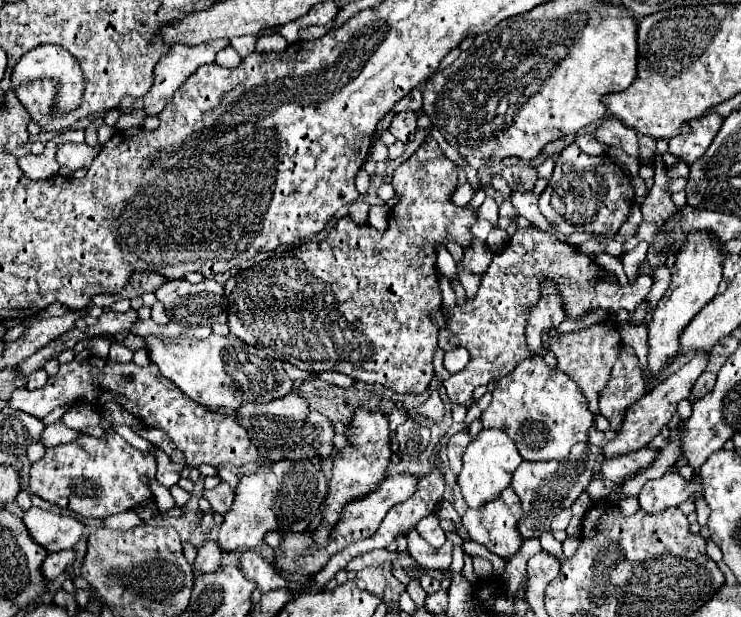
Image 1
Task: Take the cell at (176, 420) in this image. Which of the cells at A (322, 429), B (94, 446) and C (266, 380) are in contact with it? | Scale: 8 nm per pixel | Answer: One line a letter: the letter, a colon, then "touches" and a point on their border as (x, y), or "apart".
A: touches (249, 437)
B: apart
C: touches (178, 387)

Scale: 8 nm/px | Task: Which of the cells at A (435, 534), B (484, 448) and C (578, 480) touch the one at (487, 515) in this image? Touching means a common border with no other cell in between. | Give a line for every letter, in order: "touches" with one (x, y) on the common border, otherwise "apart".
A: apart
B: touches (490, 500)
C: touches (522, 511)

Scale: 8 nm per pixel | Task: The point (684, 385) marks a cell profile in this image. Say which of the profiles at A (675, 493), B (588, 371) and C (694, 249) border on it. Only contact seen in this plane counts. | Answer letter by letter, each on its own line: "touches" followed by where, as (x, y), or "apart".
A: apart
B: apart
C: touches (655, 385)

